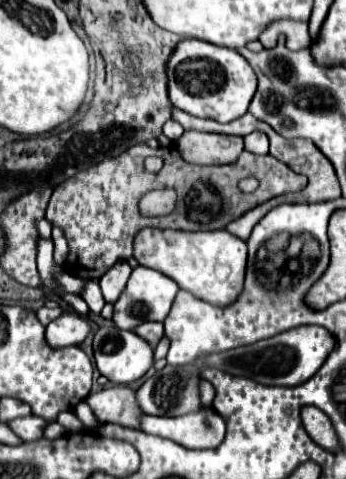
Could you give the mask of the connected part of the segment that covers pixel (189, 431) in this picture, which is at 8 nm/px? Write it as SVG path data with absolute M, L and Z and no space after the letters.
M212 408L166 418L166 416L140 416L140 430L178 442L184 448L216 448L226 434L224 418Z

